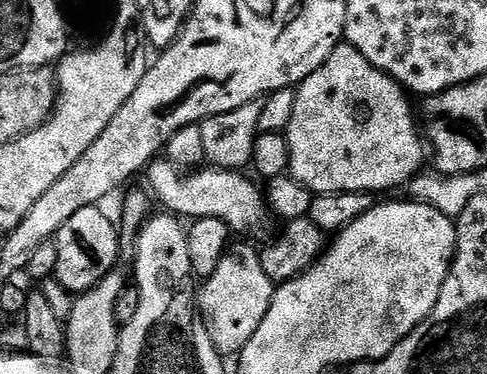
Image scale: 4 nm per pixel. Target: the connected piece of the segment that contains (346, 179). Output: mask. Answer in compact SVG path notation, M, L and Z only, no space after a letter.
M341 42L329 58L309 78L298 85L293 118L285 133L289 142L289 175L313 194L321 192L366 192L380 194L390 188L402 189L420 175L423 168L425 140L417 123L417 112L411 109L412 97L389 74L377 70L361 50Z

